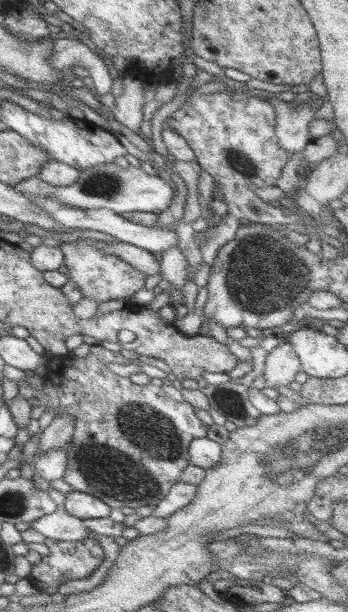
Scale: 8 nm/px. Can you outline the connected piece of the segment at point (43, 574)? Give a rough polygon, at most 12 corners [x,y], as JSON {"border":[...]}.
{"border":[[90,531],[84,541],[45,538],[49,554],[27,579],[49,595],[68,580],[90,576],[103,551]]}

